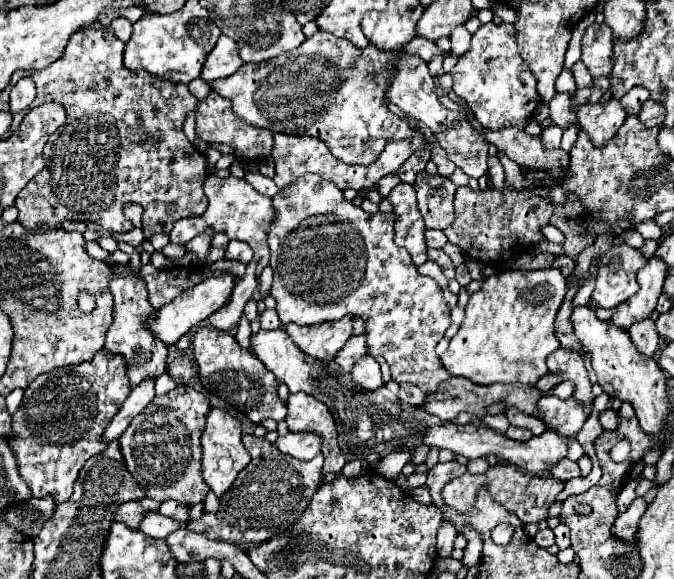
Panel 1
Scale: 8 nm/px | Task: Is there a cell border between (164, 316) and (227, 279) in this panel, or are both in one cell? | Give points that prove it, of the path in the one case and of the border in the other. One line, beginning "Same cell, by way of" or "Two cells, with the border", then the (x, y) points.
Same cell, by way of (186, 317), (227, 281)

